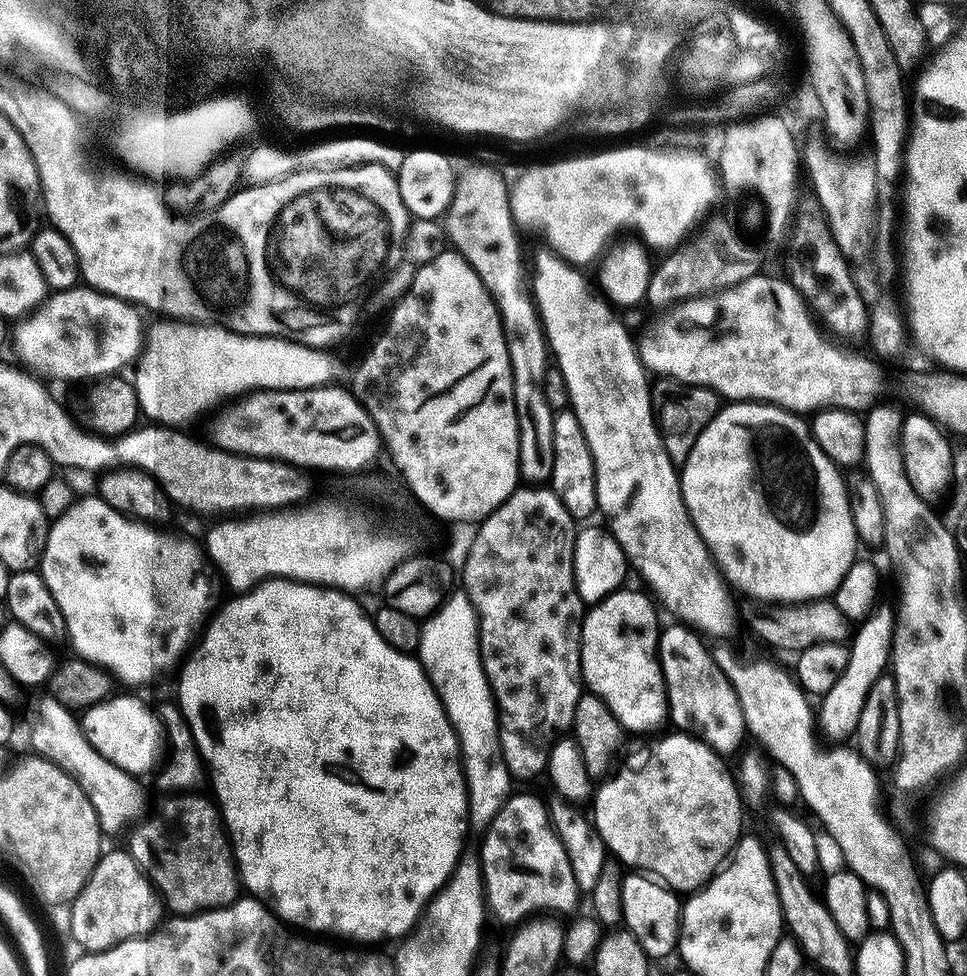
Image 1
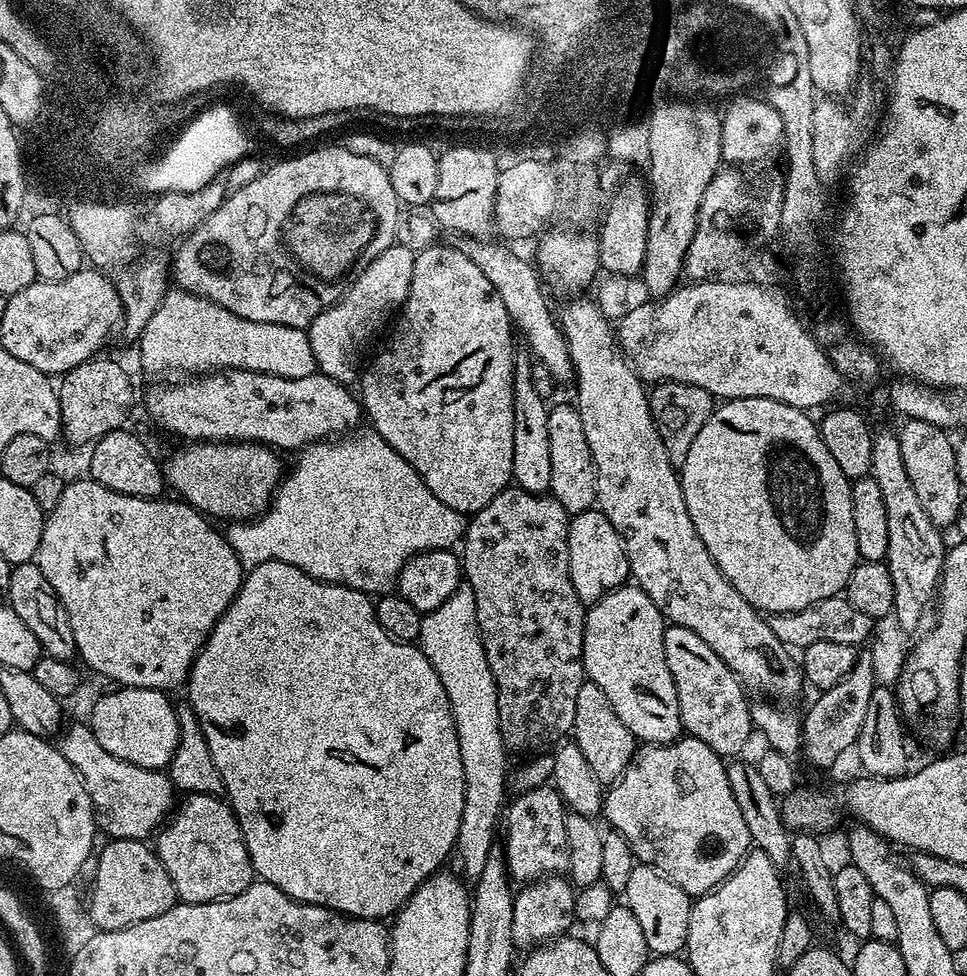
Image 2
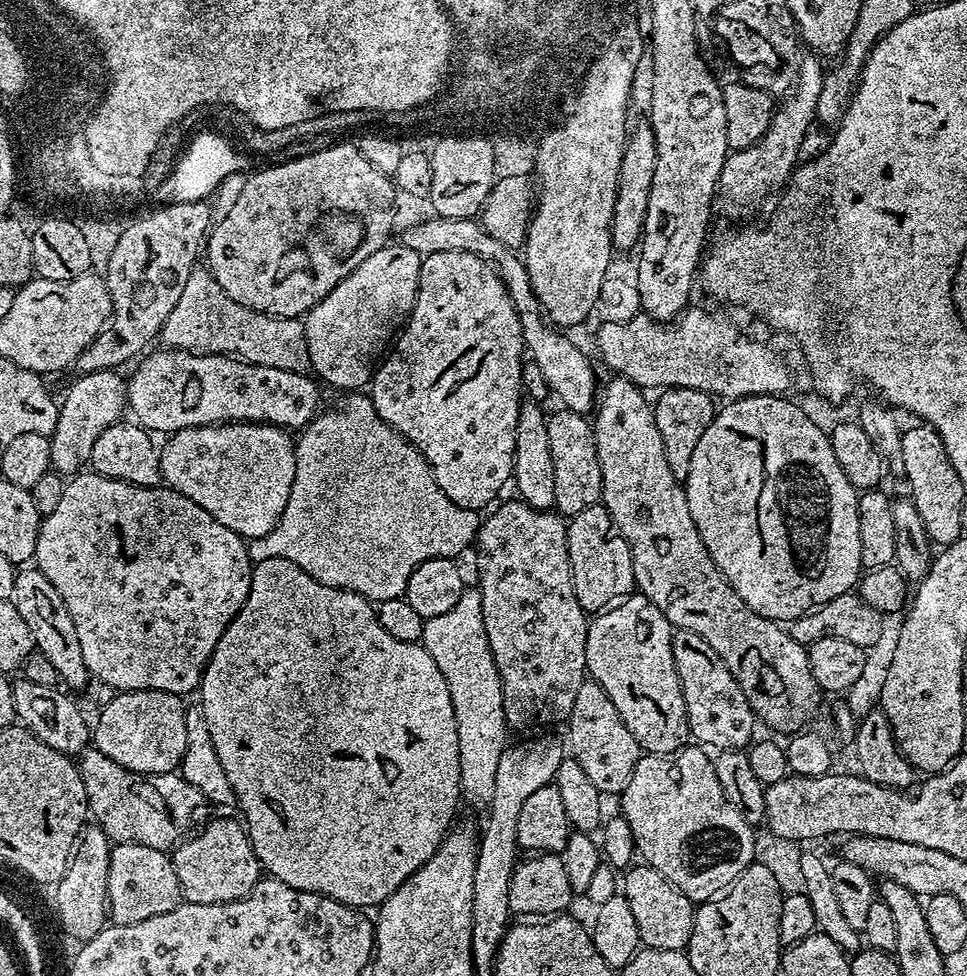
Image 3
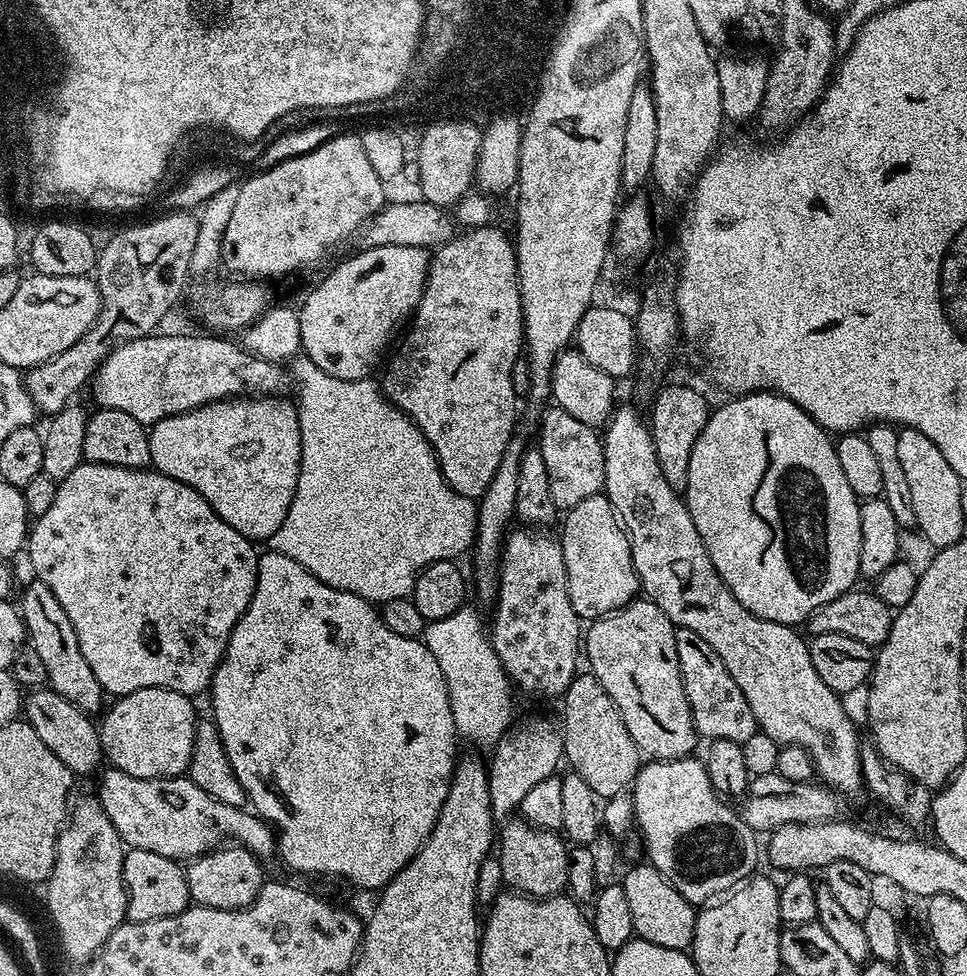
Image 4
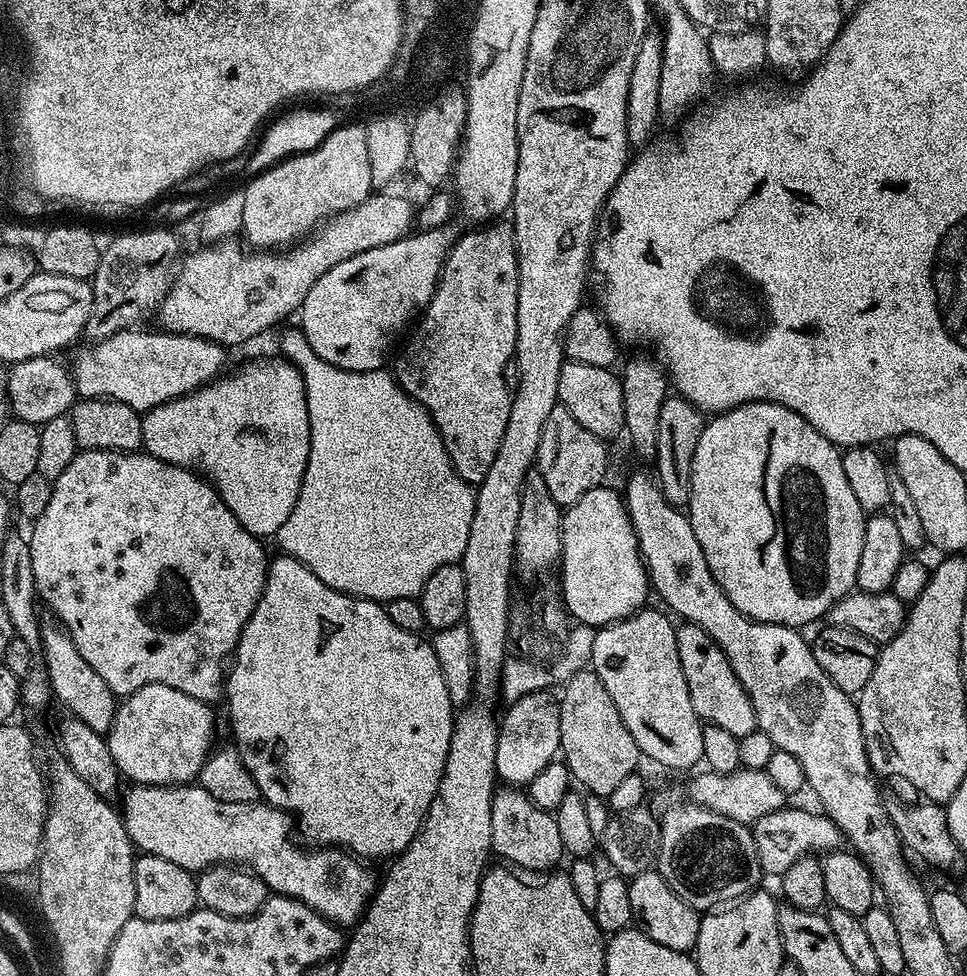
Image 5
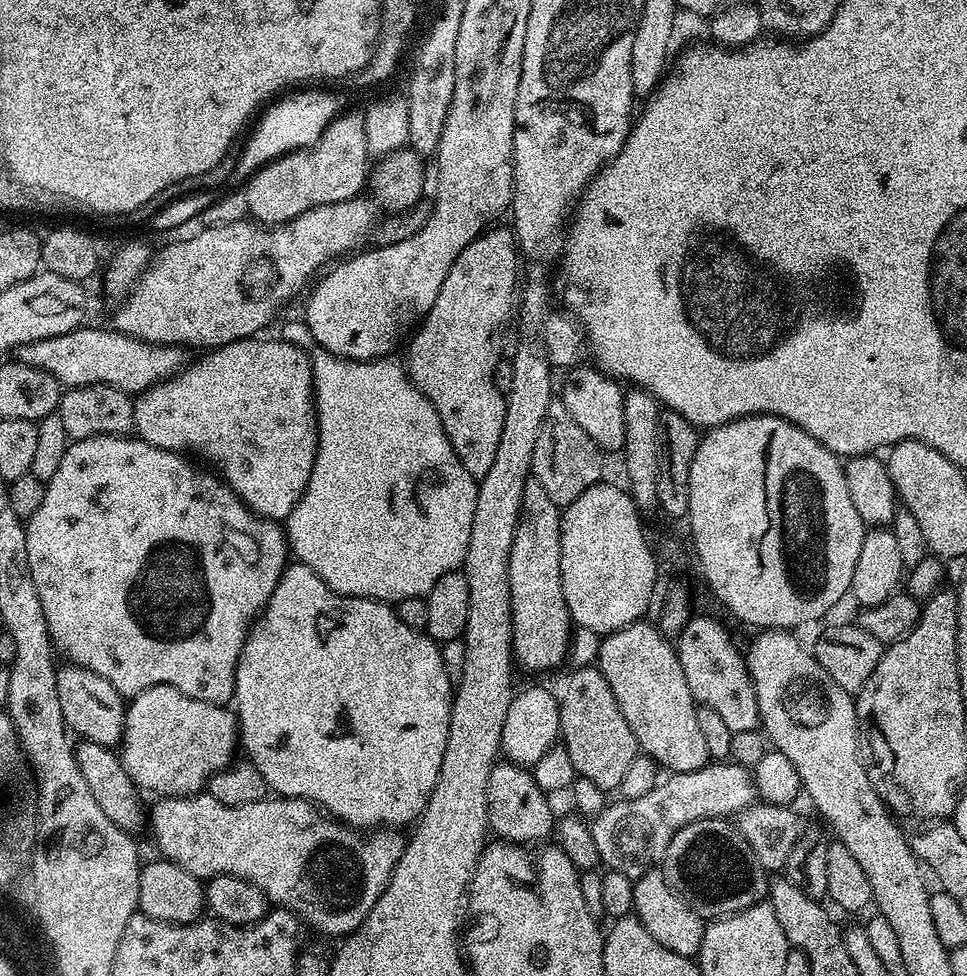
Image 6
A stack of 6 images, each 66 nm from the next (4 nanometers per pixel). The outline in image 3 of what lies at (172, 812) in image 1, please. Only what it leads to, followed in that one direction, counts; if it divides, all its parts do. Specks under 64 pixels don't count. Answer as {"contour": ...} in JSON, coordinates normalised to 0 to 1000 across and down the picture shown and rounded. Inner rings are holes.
{"contour":[[[244,840],[217,841],[200,861],[191,860],[177,874],[178,886],[186,905],[186,917],[193,925],[233,926],[249,922],[271,901],[269,880],[263,875],[249,841]]]}

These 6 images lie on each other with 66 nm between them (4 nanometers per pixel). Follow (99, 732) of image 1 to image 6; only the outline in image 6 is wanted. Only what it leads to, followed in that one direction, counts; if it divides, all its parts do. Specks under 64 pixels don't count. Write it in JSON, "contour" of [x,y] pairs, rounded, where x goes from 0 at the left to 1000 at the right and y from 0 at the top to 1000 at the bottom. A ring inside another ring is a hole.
{"contour":[[[164,701],[158,705],[153,705],[150,709],[142,709],[135,714],[134,720],[128,726],[128,757],[126,759],[126,782],[132,791],[132,796],[141,804],[146,813],[162,811],[162,817],[171,816],[202,816],[212,810],[215,800],[223,791],[228,791],[241,782],[240,774],[246,770],[246,739],[235,724],[226,721],[218,721],[212,717],[199,717],[192,711],[188,711],[180,703],[175,701]]]}

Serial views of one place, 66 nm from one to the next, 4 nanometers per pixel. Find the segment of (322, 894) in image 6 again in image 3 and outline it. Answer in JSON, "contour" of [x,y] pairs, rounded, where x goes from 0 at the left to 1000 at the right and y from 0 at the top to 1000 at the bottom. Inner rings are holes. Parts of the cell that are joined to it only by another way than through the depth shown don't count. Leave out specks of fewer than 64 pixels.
{"contour":[[[97,764],[87,767],[81,786],[89,805],[94,839],[112,856],[116,865],[146,865],[169,873],[181,870],[190,844],[178,833],[178,828],[203,828],[213,820],[182,791],[148,795],[145,791],[130,789],[130,785],[122,785],[122,781],[110,777],[110,773]]]}

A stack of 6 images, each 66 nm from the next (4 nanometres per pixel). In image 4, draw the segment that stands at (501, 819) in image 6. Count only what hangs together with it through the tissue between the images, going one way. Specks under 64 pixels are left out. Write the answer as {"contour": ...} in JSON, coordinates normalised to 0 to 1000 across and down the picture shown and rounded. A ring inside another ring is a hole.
{"contour":[[[538,838],[526,839],[522,844],[525,845],[515,852],[515,880],[521,906],[535,915],[551,920],[580,917],[587,908],[589,869],[584,858],[566,848],[554,848]]]}

